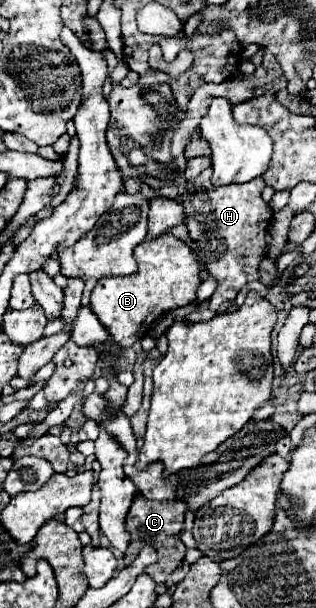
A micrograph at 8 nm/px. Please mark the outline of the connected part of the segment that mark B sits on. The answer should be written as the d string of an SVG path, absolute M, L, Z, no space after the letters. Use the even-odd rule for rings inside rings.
M171 233L139 243L135 247L135 259L139 263L135 275L103 277L91 293L91 309L113 335L113 341L121 347L131 347L135 341L145 337L153 323L169 309L189 305L197 297L197 287L201 283L201 269L193 249Z

